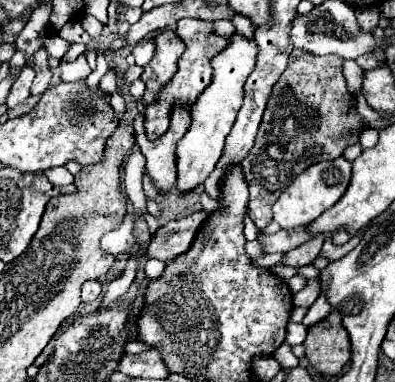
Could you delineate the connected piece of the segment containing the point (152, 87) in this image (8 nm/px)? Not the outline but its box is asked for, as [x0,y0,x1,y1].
[141,30,185,108]

